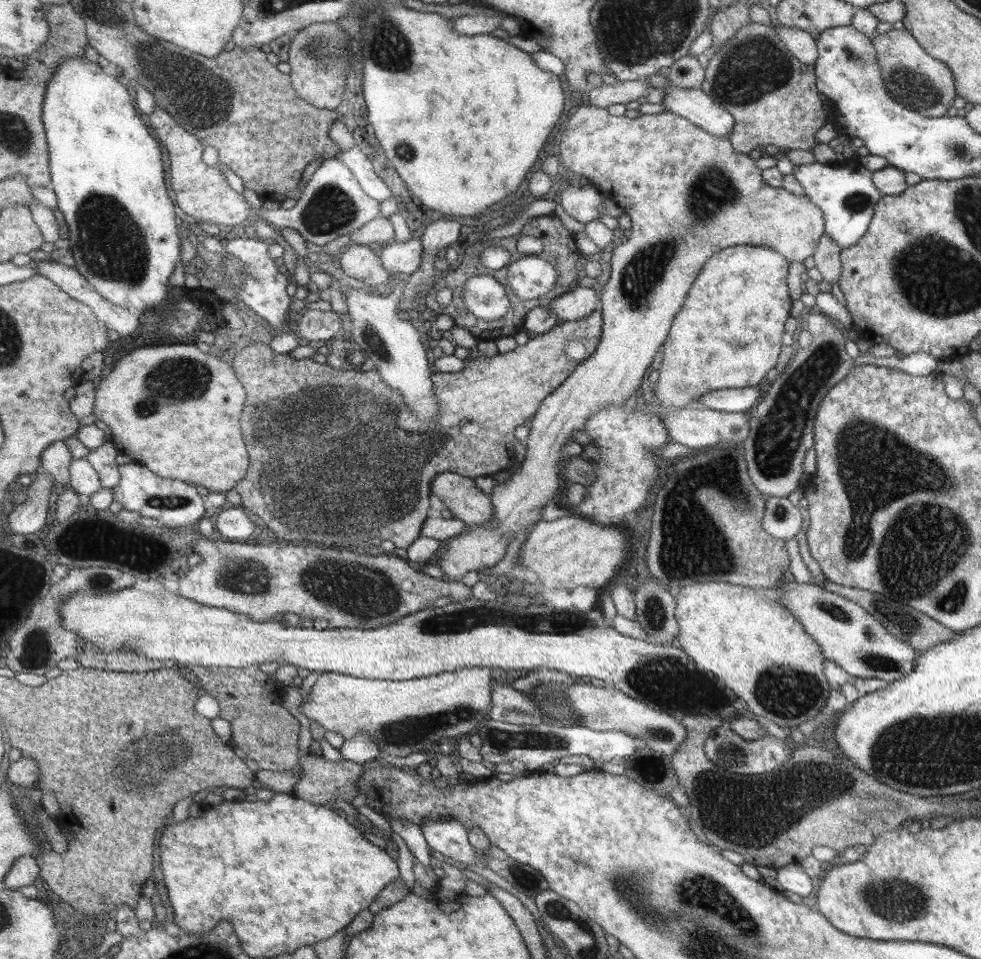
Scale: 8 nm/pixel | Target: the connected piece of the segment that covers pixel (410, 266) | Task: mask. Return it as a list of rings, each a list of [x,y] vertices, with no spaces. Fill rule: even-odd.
[[[418,234],[407,242],[388,242],[376,248],[381,266],[393,277],[413,274],[419,268],[421,251]]]

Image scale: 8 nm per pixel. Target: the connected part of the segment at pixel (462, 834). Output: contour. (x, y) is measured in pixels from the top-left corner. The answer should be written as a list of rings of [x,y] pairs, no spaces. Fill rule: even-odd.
[[[458,820],[426,822],[420,827],[428,848],[463,864],[475,864],[474,848],[468,843],[467,832]]]

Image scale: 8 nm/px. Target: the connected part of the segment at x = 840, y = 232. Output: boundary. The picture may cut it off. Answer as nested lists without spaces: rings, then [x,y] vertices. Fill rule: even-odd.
[[[816,161],[806,166],[794,166],[792,175],[803,187],[804,195],[811,199],[824,217],[823,234],[838,242],[840,248],[851,246],[860,240],[868,230],[868,224],[875,212],[876,202],[883,196],[871,184],[871,172],[849,164],[845,170],[843,166],[825,166]]]

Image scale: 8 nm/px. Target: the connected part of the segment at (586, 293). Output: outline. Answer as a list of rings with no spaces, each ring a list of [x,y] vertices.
[[[575,286],[571,291],[556,297],[547,309],[557,317],[558,324],[571,322],[595,311],[599,299],[599,293],[595,293],[594,288]]]

